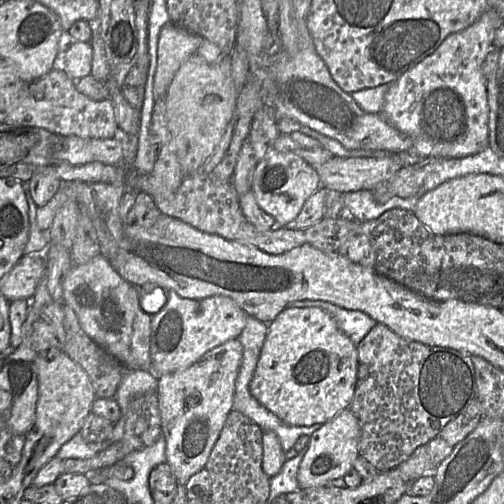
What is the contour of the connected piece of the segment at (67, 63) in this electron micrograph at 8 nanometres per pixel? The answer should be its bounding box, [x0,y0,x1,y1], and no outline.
[56,41,92,80]

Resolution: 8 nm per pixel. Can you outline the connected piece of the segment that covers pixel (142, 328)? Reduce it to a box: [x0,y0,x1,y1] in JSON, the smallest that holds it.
[63,255,152,371]

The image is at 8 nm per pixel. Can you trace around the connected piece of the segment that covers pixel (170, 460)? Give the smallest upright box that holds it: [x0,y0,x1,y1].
[156,338,242,486]

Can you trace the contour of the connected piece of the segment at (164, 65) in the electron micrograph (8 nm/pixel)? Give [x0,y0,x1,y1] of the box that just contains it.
[153,22,203,102]

